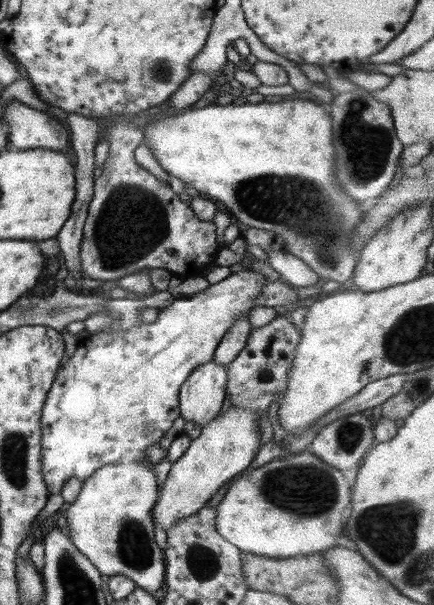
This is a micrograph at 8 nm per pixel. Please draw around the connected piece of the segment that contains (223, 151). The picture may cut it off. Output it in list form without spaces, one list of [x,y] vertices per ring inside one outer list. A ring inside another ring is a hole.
[[[235,99],[190,109],[149,123],[144,143],[159,166],[183,184],[195,188],[229,215],[251,228],[271,231],[285,241],[289,253],[301,258],[325,283],[345,282],[354,274],[357,257],[351,248],[353,229],[362,212],[333,182],[334,149],[330,113],[309,99],[239,103]]]

